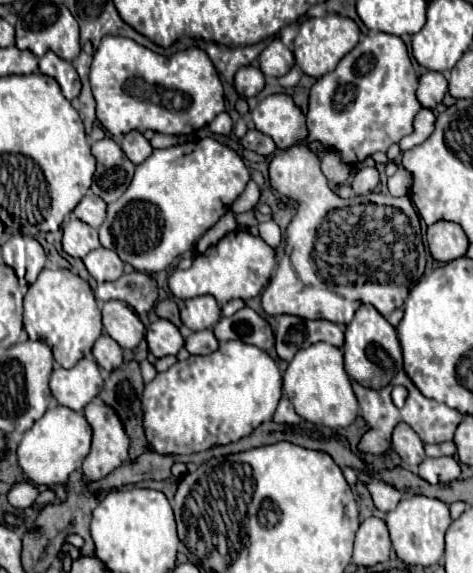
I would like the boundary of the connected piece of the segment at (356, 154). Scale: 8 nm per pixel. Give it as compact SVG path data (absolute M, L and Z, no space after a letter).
M367 34L339 64L315 82L309 96L309 142L319 140L335 148L351 166L375 152L387 152L403 136L413 132L413 118L421 110L415 96L417 72L405 42L399 36Z

